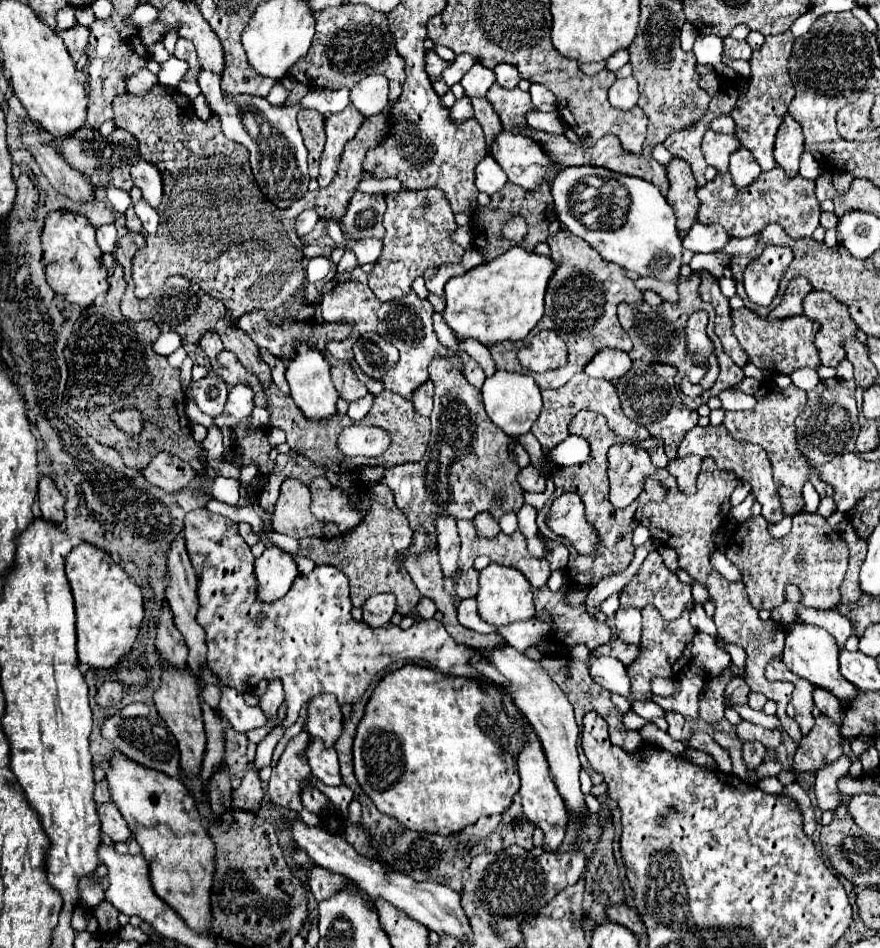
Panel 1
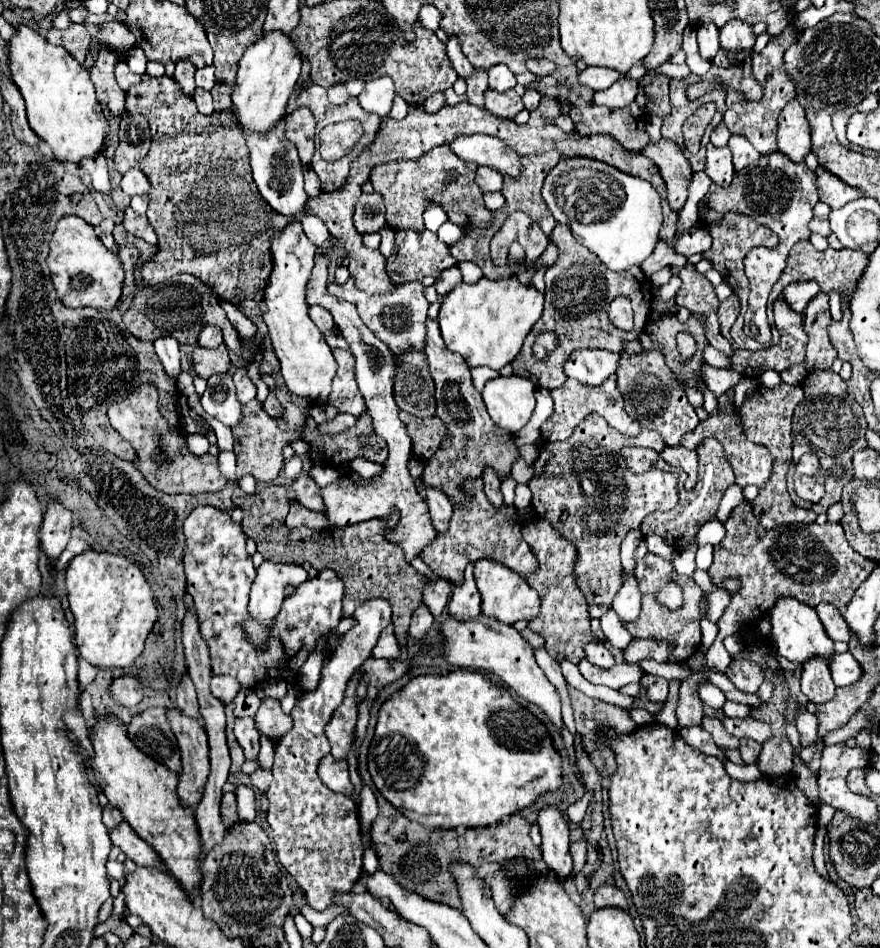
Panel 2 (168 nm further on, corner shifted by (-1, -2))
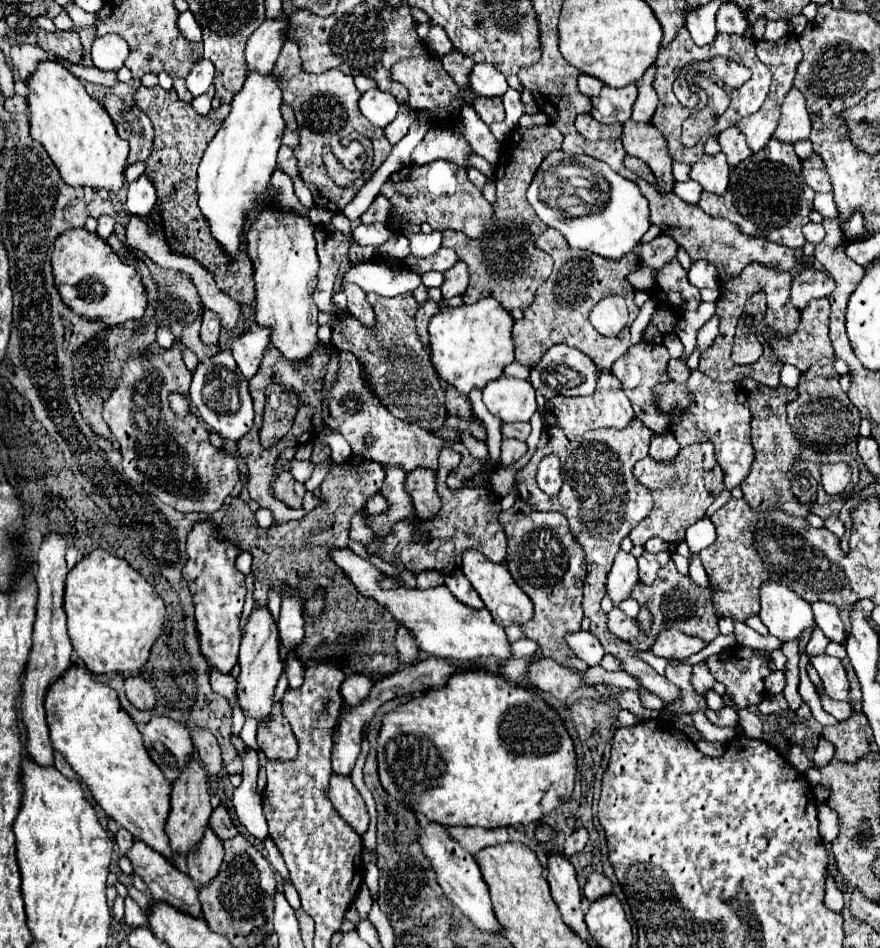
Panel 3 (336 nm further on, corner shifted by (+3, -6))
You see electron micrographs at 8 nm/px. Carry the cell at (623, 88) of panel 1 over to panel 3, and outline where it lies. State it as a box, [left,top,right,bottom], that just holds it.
[592,83,636,123]

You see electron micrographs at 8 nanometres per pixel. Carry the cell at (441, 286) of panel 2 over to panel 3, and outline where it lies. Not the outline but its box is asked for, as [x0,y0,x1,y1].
[440,261,468,299]

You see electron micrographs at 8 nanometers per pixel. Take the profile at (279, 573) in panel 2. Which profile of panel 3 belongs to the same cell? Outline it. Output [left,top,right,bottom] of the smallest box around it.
[238,607,284,721]

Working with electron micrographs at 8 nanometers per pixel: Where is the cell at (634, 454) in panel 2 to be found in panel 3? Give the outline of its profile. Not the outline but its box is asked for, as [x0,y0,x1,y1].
[630,441,724,545]

